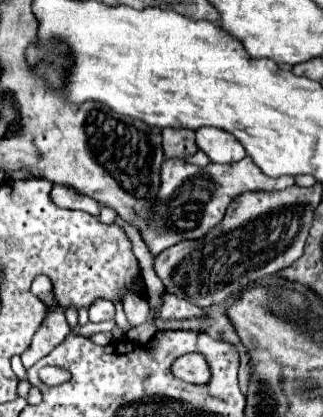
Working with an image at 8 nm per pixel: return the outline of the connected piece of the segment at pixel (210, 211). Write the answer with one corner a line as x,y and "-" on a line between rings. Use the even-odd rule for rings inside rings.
244,157
242,161
218,165
210,163
208,167
196,167
186,163
184,159
168,159
162,163
162,185
160,185
160,197
156,201
156,225
148,225
148,231
144,229
146,221
136,221
136,229
140,231
144,243
148,245
150,253
158,255
160,251
168,249
170,245
176,245
186,239
200,239
204,237
212,227
216,227
232,199
246,191
274,191
284,189
294,183
296,177
282,175
282,177
266,177
260,173
260,169
254,165
250,157

